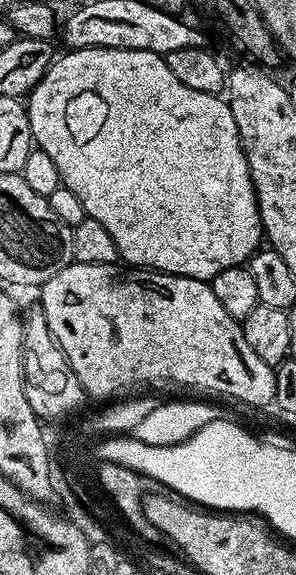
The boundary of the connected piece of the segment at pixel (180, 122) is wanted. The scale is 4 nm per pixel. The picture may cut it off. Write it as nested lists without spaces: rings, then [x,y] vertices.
[[[94,47],[68,50],[63,54],[52,62],[45,77],[41,77],[41,81],[32,89],[26,100],[31,138],[34,146],[38,150],[49,153],[50,159],[57,164],[60,184],[77,193],[83,206],[84,216],[93,221],[101,221],[101,225],[105,225],[105,229],[113,237],[113,242],[117,244],[120,260],[135,269],[159,271],[163,275],[180,275],[204,281],[217,277],[221,269],[244,266],[247,260],[260,250],[265,236],[263,222],[259,216],[259,206],[255,200],[255,187],[251,183],[249,165],[237,133],[237,121],[233,121],[231,106],[228,105],[226,98],[201,93],[201,89],[189,89],[181,85],[181,81],[177,81],[177,77],[173,77],[173,73],[169,70],[166,58],[157,53],[137,49]]]

